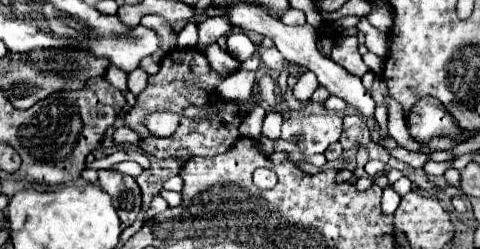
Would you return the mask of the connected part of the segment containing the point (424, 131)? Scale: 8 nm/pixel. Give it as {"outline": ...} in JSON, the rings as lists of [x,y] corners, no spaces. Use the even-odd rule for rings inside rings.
{"outline":[[[425,97],[413,107],[411,115],[407,117],[407,127],[409,127],[411,137],[419,143],[421,141],[427,143],[433,137],[459,135],[459,127],[455,125],[453,117],[433,97]]]}

